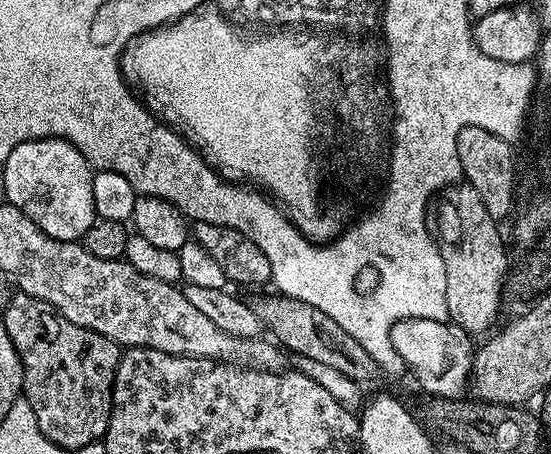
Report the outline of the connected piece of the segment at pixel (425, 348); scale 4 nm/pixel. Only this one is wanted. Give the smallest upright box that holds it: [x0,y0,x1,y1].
[392,319,473,398]

